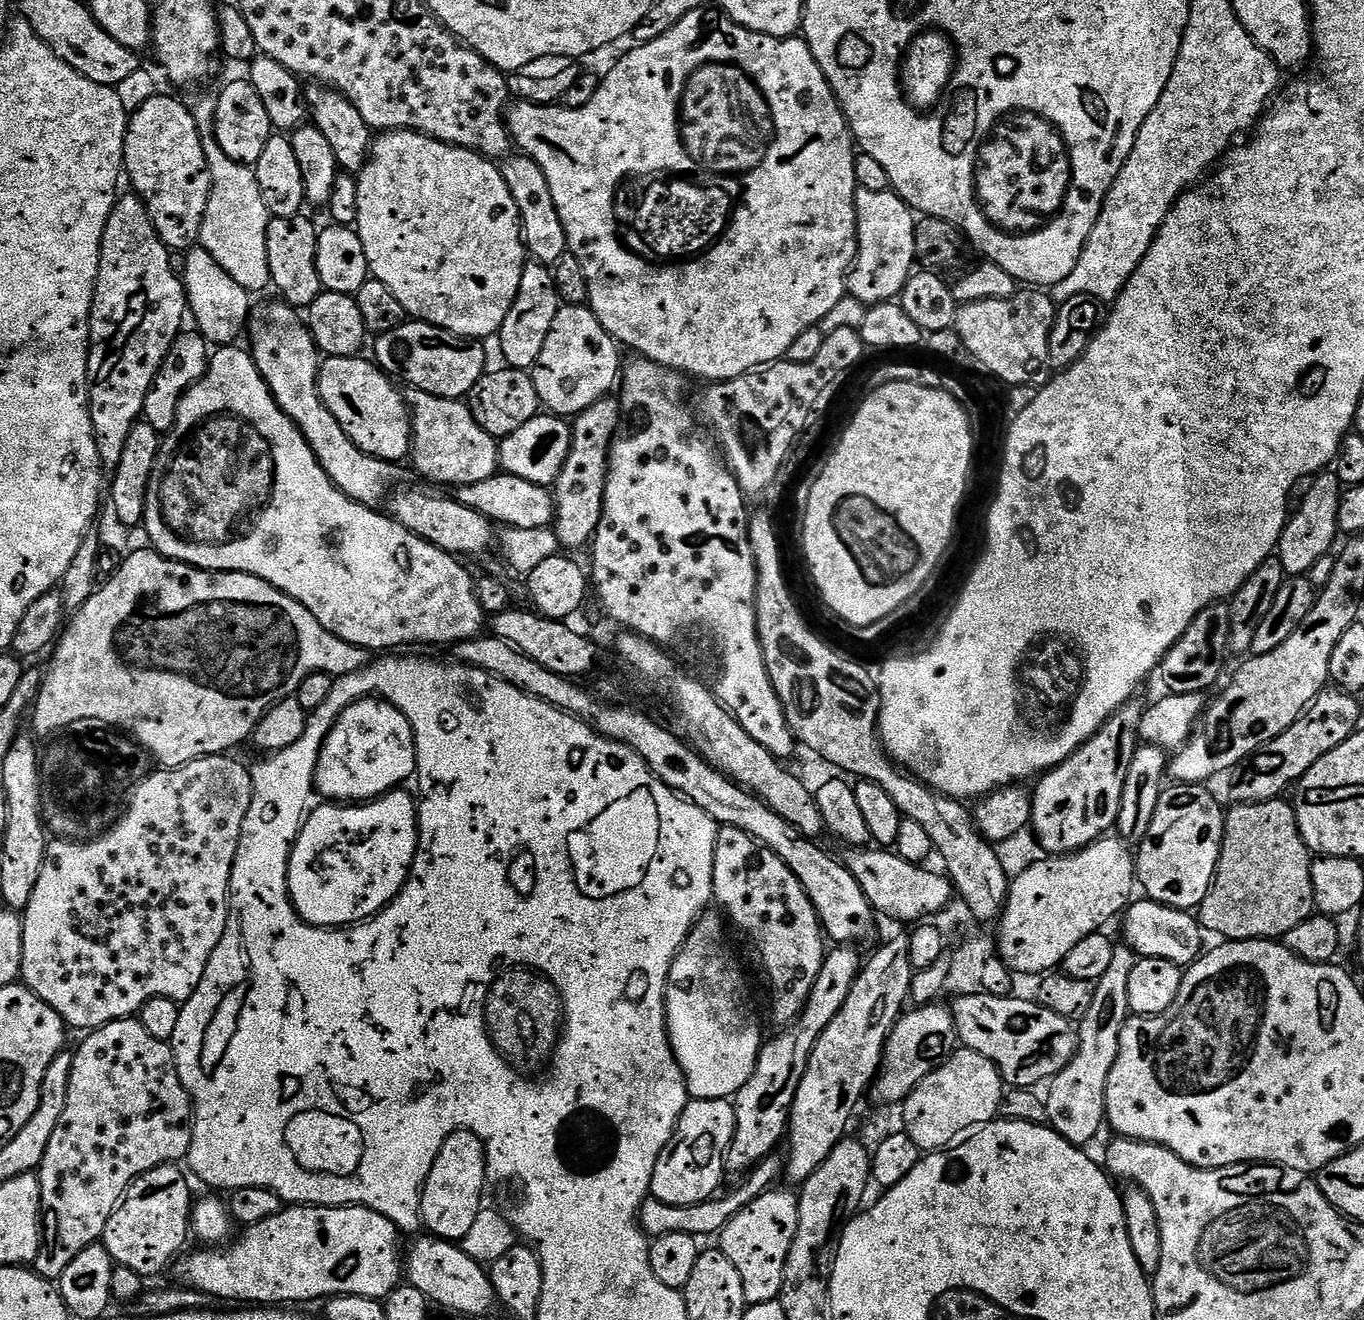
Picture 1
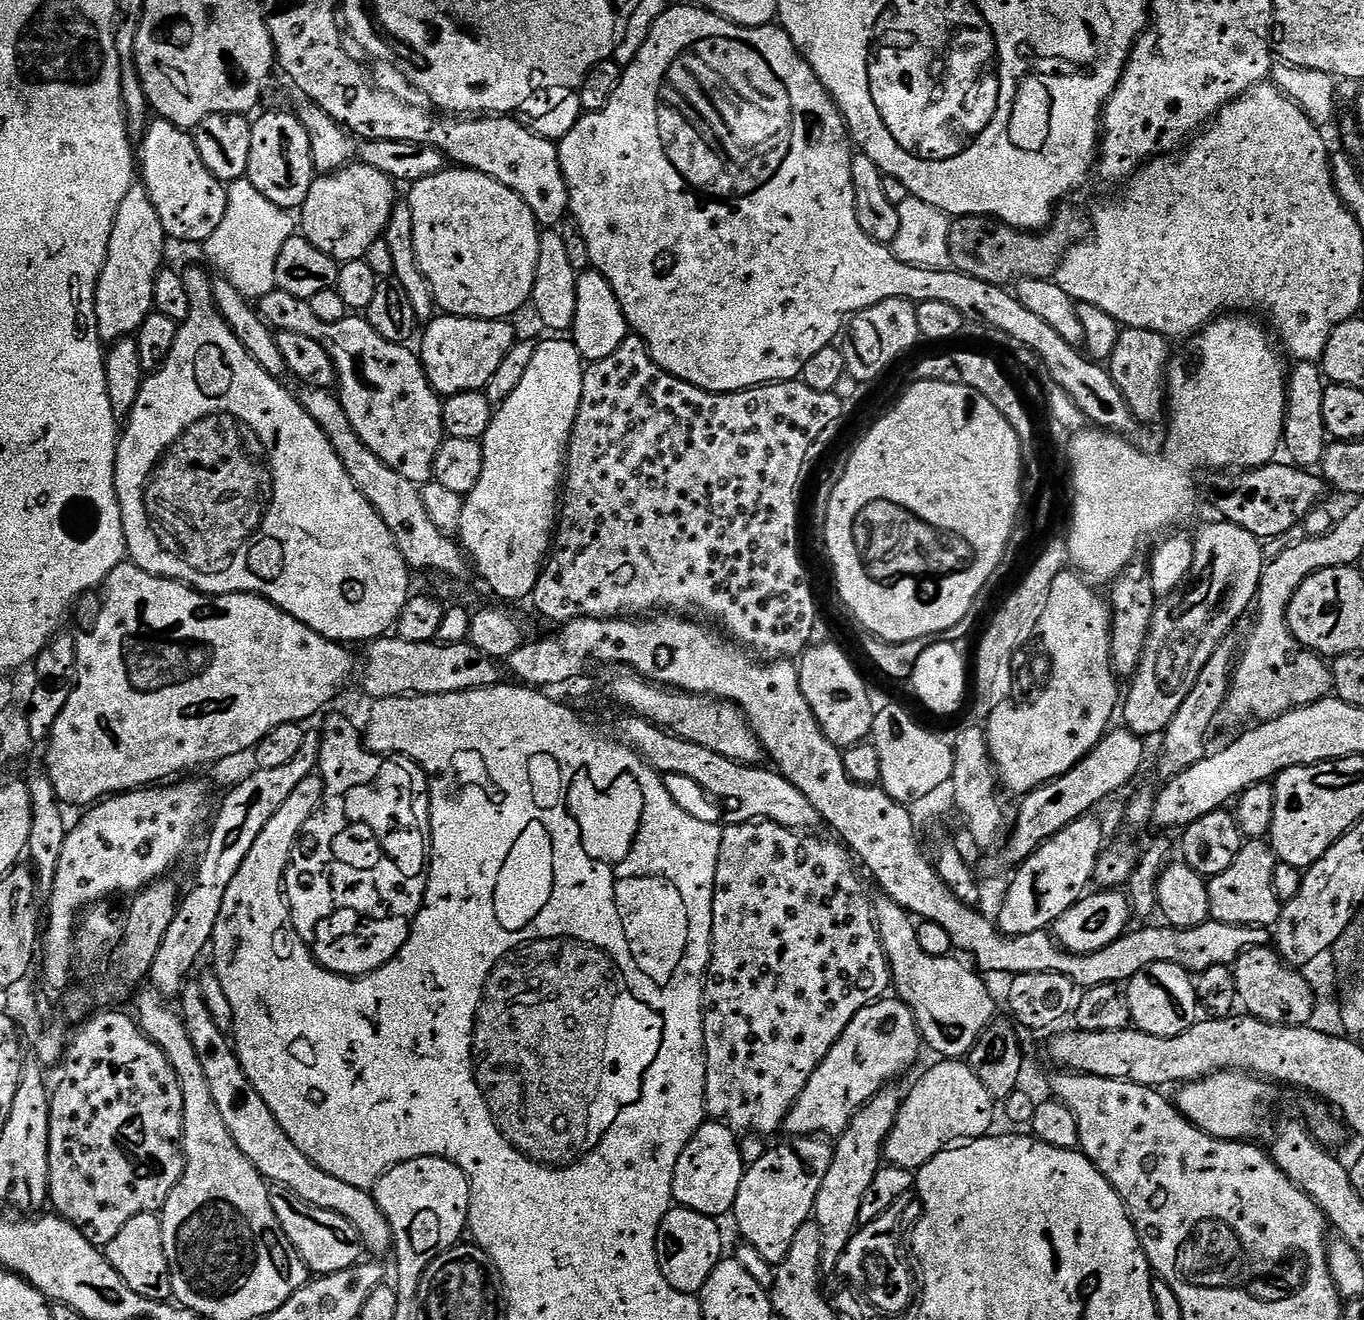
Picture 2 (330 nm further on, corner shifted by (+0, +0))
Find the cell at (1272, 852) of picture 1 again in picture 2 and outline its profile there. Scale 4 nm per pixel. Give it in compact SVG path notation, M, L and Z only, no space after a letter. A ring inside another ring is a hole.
M1252 838L1245 842L1238 850L1238 858L1230 862L1229 868L1207 881L1209 917L1227 924L1275 925L1282 907L1282 902L1272 889L1277 863L1276 854L1267 839Z

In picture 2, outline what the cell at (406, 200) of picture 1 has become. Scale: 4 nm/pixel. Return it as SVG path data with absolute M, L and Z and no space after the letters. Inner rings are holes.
M459 166L445 167L444 171L434 174L430 178L422 178L415 181L411 188L412 193L407 193L406 199L410 210L414 214L414 254L418 258L418 266L422 270L426 282L432 288L432 298L435 307L441 313L449 316L465 316L475 320L502 320L512 318L512 315L523 304L527 305L531 301L532 291L534 290L534 278L538 270L538 246L540 245L542 228L541 225L537 224L530 206L526 206L526 202L522 202L522 198L518 194L514 194L514 190L502 186L502 182L498 182L486 174L474 171L473 168L462 168Z

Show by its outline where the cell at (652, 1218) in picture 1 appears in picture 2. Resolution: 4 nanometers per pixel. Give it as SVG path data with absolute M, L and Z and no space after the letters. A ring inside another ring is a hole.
M881 998L876 1003L868 1004L862 1010L858 1010L850 1026L842 1030L842 1038L834 1042L830 1054L826 1054L826 1058L822 1058L814 1074L810 1074L810 1082L806 1082L802 1094L798 1094L794 1106L784 1119L782 1128L785 1133L789 1132L787 1134L789 1137L823 1134L828 1138L839 1138L852 1121L852 1116L858 1114L862 1106L869 1104L889 1082L896 1082L896 1079L919 1058L922 1041L914 1022L914 1014L899 998L888 999Z

